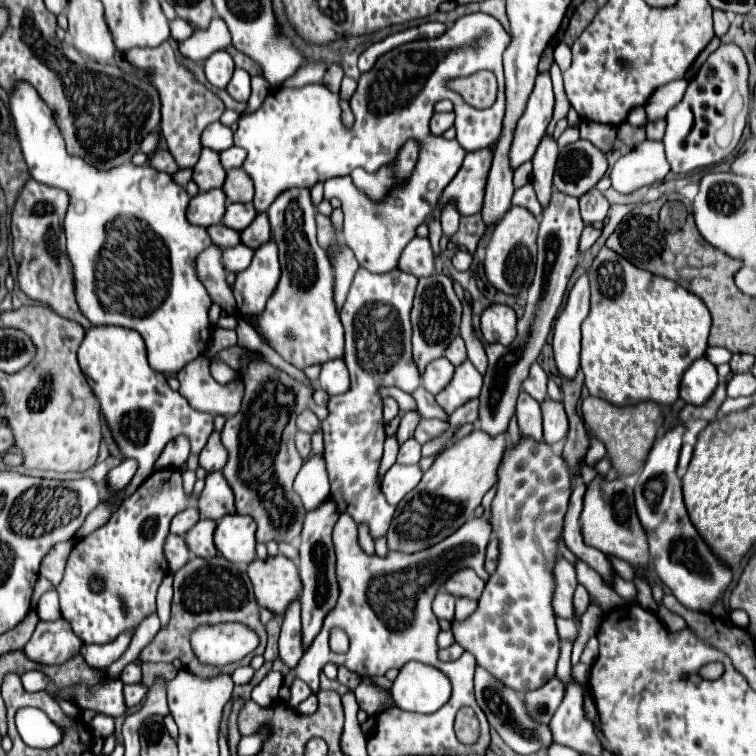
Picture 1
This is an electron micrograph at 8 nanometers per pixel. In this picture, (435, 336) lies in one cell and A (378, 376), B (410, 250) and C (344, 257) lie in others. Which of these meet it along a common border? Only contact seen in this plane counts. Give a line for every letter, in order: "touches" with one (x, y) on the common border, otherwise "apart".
A: touches (411, 330)
B: touches (427, 275)
C: apart

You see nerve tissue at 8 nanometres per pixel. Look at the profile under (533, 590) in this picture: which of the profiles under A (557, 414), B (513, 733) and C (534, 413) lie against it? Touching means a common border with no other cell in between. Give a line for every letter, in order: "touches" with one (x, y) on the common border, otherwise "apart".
A: touches (548, 443)
B: touches (499, 680)
C: touches (531, 437)

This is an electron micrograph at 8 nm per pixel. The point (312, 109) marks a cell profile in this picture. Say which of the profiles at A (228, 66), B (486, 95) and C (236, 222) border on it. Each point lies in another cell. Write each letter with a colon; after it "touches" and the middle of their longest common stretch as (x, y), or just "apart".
A: apart
B: touches (469, 75)
C: touches (254, 207)

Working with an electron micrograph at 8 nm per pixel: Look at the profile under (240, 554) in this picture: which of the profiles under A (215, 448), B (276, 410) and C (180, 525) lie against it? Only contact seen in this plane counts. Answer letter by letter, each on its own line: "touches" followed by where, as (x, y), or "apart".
A: apart
B: touches (254, 521)
C: apart

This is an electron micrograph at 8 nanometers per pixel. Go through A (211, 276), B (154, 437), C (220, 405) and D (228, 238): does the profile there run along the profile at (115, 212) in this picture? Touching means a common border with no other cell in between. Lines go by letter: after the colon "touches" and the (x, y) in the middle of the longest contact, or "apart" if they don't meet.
A: touches (198, 274)
B: touches (142, 339)
C: touches (189, 362)
D: touches (210, 236)

